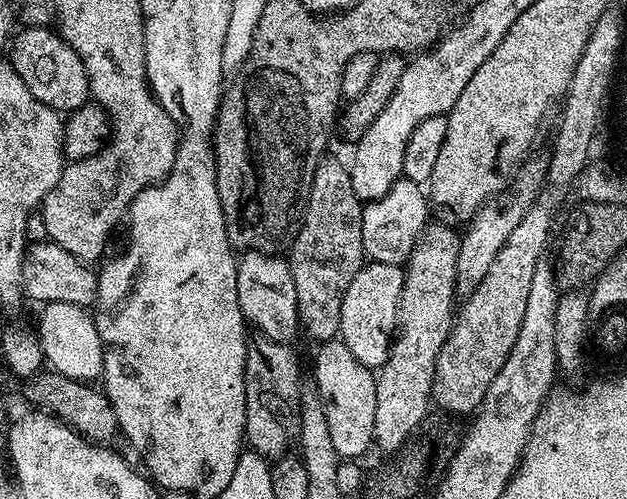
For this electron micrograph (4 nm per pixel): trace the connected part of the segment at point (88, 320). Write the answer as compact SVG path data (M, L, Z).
M62 301L46 303L40 310L35 333L40 340L45 362L54 373L77 381L96 381L102 372L104 346L99 340L92 315L82 306L64 304Z

